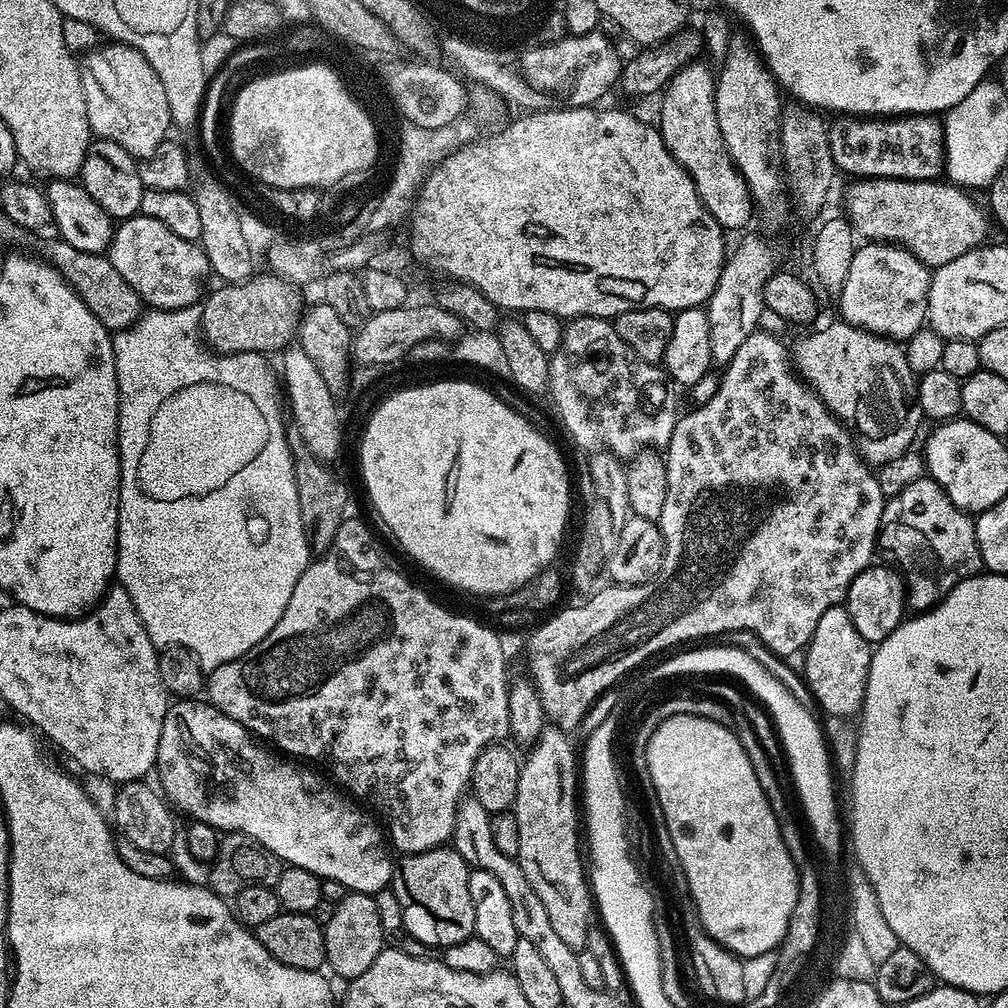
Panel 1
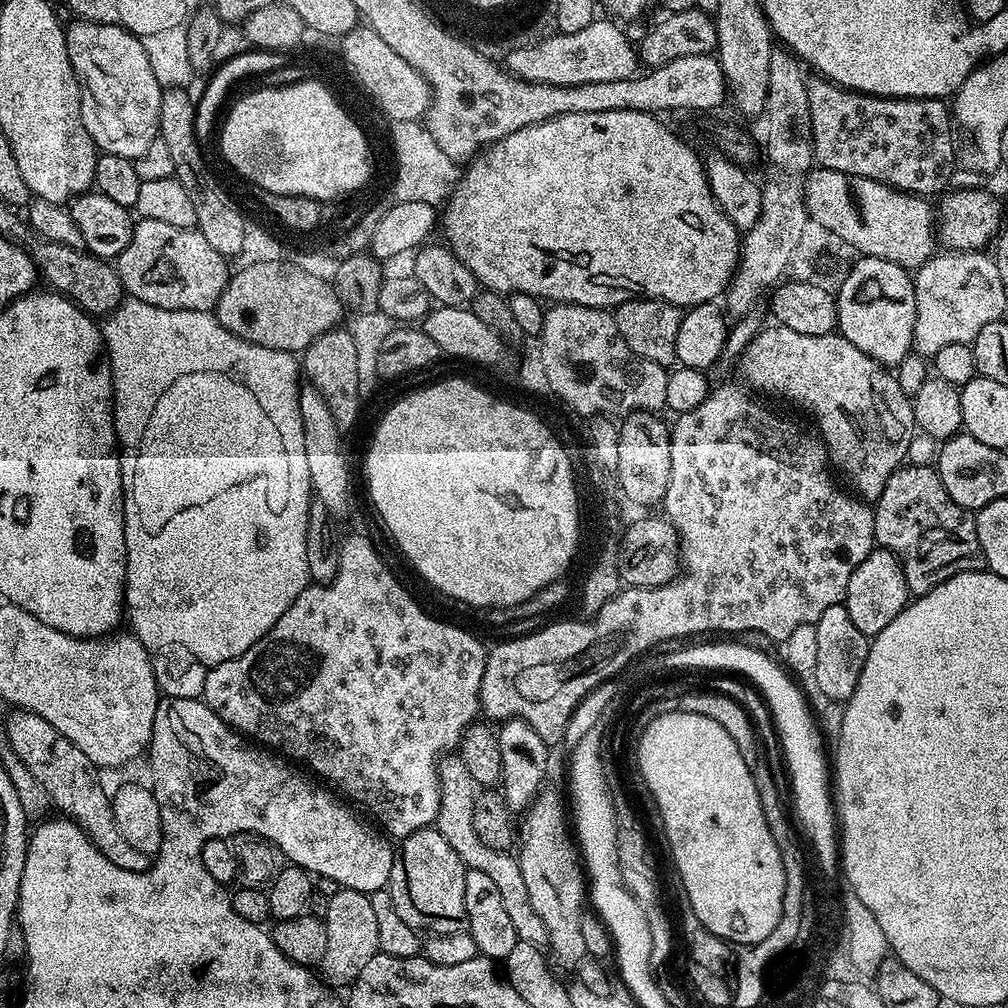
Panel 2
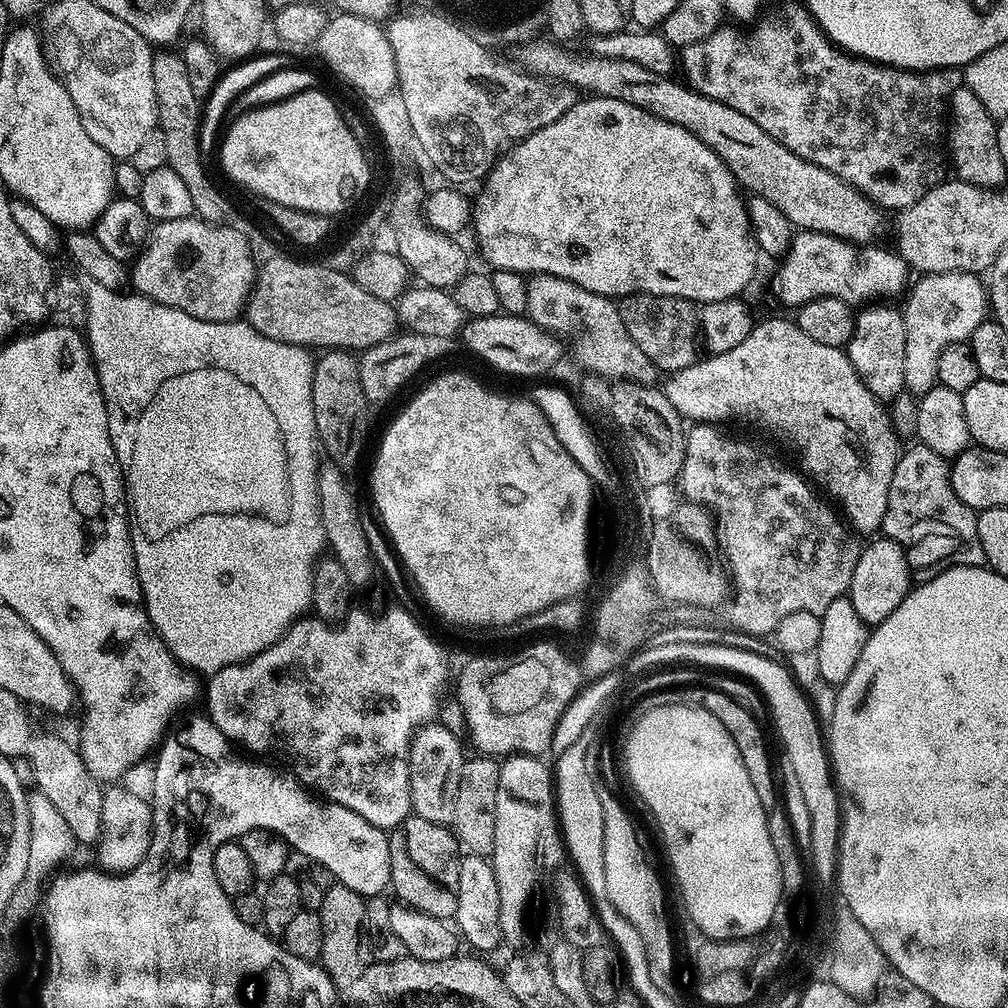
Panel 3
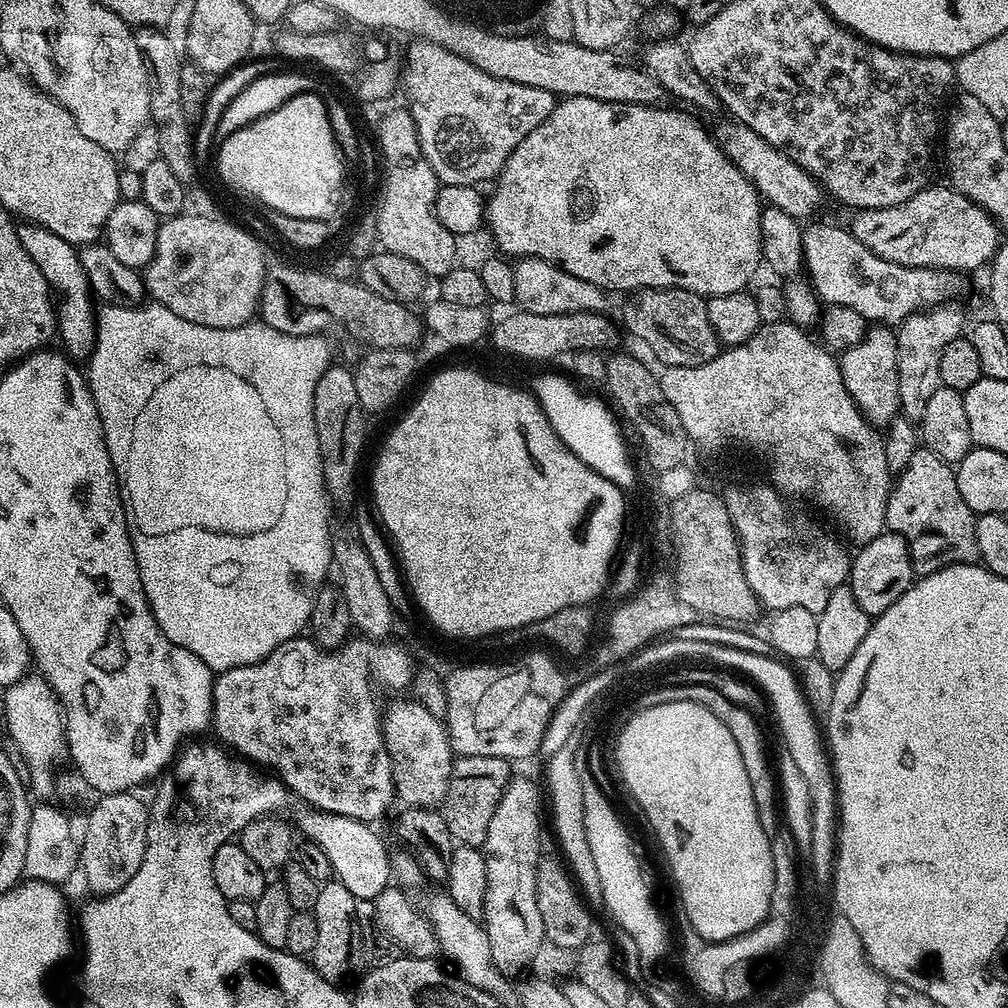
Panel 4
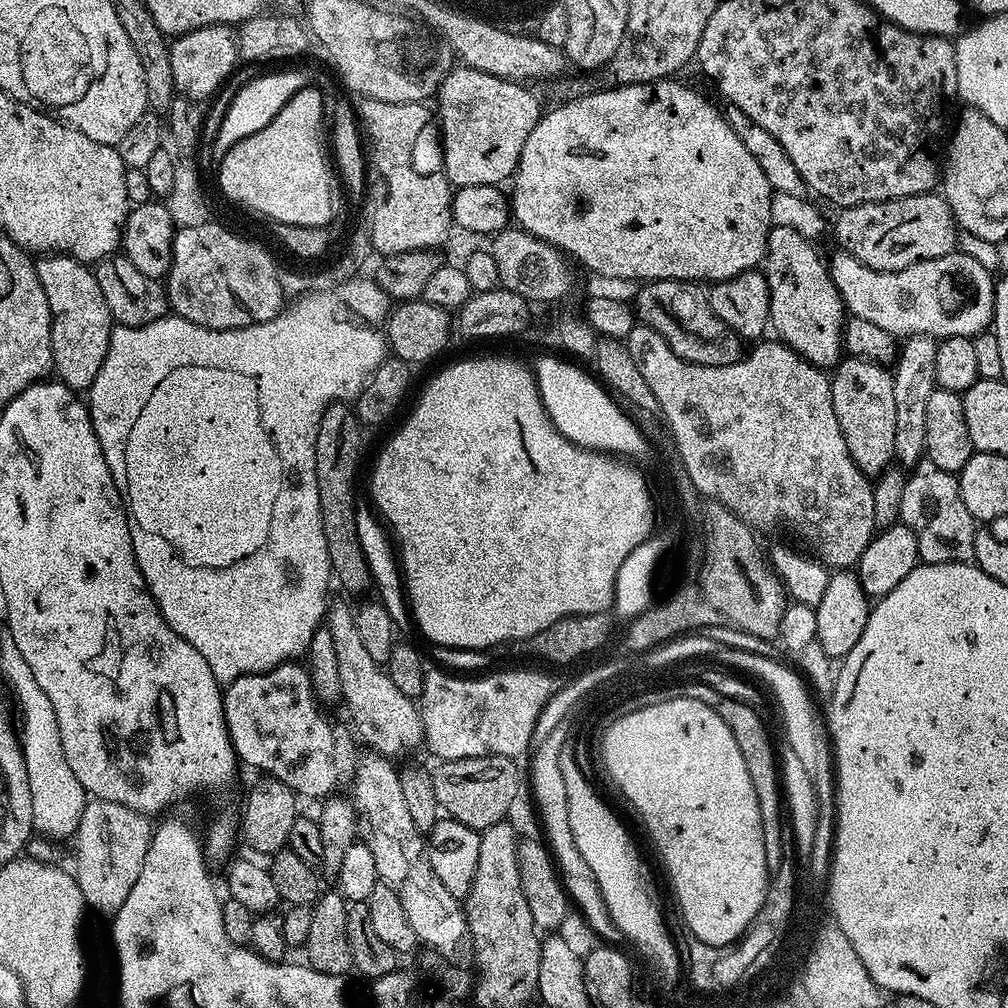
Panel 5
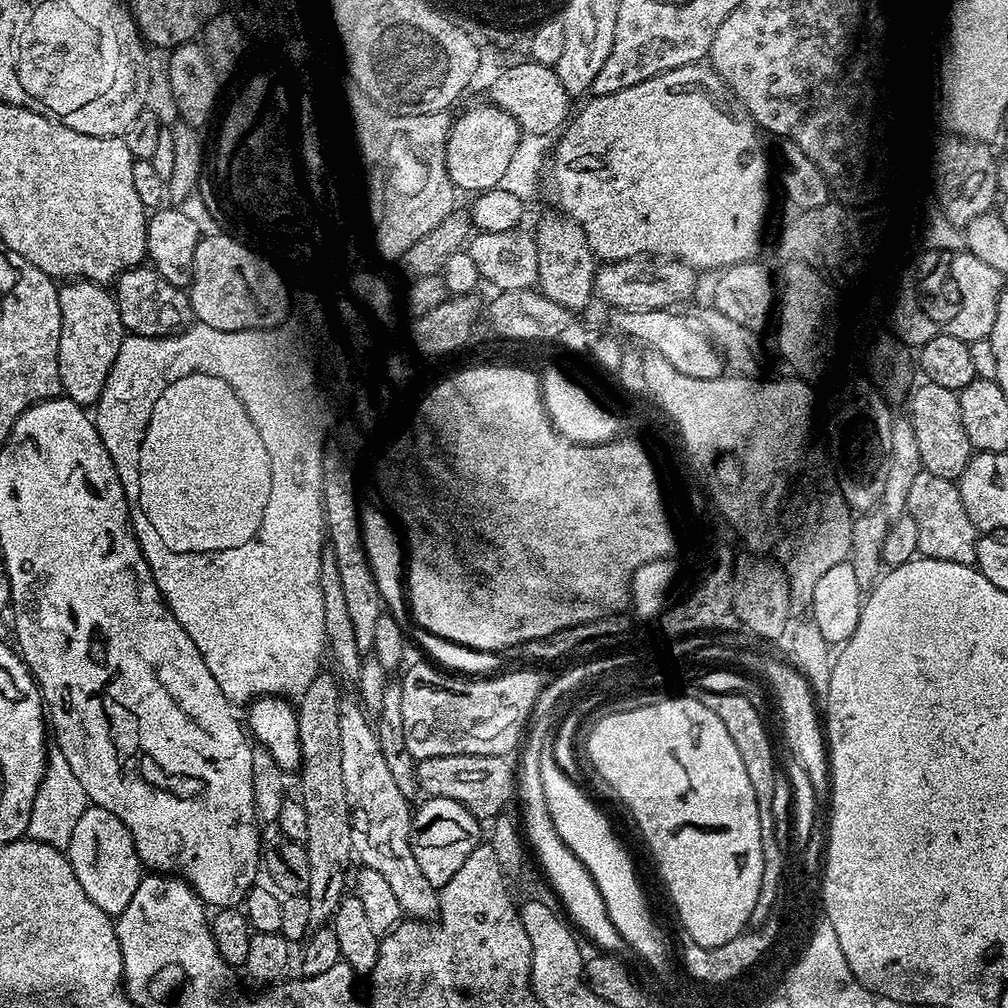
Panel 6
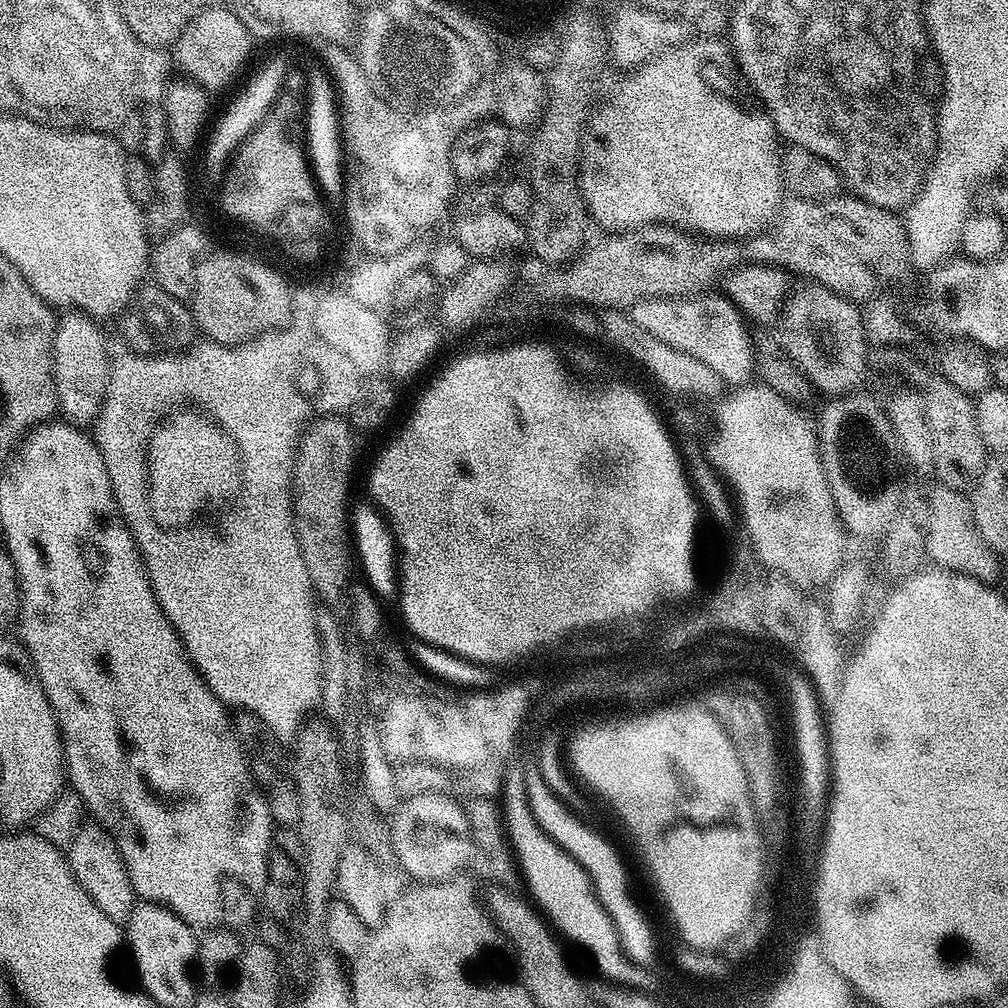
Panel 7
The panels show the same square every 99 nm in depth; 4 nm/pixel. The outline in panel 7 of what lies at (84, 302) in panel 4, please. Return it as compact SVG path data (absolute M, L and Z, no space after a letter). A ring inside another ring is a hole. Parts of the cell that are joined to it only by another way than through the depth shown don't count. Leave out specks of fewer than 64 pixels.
M65 311L59 317L56 343L52 345L52 371L56 374L58 412L67 423L77 426L95 425L106 398L110 355L104 345L104 332L96 324L99 323L82 311Z

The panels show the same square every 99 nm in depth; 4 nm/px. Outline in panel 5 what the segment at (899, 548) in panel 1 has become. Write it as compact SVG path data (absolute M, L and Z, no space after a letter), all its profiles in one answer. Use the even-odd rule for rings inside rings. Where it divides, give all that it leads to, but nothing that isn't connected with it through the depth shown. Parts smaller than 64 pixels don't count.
M927 458L921 459L904 481L899 523L914 530L914 538L918 538L918 554L925 564L967 564L976 559L974 542L978 521L970 514L970 510L966 510L966 502L962 502L962 490L957 473L942 470Z

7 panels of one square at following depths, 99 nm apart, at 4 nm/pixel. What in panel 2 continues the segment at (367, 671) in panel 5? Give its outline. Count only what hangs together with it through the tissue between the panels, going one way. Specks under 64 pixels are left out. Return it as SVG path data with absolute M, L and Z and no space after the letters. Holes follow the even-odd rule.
M448 754L441 759L439 770L440 809L434 827L442 834L442 838L446 838L446 842L450 842L454 854L462 858L465 869L482 870L482 874L494 878L498 891L502 893L506 915L514 926L516 939L539 946L547 945L546 926L542 926L542 918L538 918L530 902L530 894L526 891L526 878L522 878L519 859L511 851L490 850L490 846L486 846L482 838L478 838L478 830L474 828L474 806L478 785L474 782L474 778L470 778L470 770L466 770L466 762L462 762L458 754Z

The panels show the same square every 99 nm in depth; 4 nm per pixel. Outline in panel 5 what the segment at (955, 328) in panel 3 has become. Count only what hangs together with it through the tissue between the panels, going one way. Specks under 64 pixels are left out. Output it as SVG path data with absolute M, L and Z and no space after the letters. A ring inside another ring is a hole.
M910 336L899 345L894 361L892 385L894 386L894 450L895 459L905 469L911 470L925 455L926 402L936 387L934 354L937 341L931 336Z

